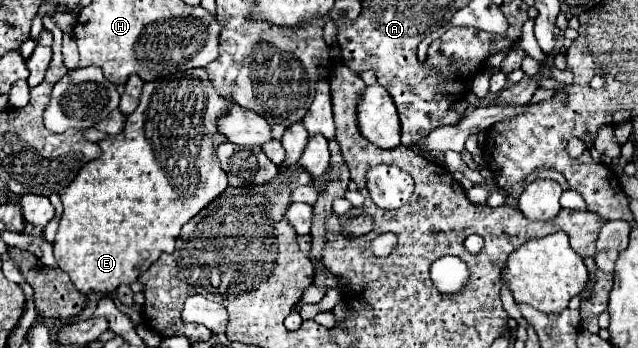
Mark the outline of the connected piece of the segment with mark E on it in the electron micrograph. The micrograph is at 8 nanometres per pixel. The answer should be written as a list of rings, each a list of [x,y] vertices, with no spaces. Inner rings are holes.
[[[193,70],[189,76],[177,74],[177,86],[175,88],[163,86],[159,80],[147,82],[143,86],[143,90],[141,90],[141,100],[139,100],[137,110],[131,116],[127,116],[127,120],[125,120],[125,128],[115,136],[105,136],[103,140],[99,140],[99,148],[103,150],[101,158],[87,162],[79,170],[75,180],[61,192],[63,220],[59,224],[59,230],[57,230],[57,236],[55,236],[55,242],[53,242],[53,254],[55,254],[55,260],[57,260],[59,268],[69,274],[71,282],[75,284],[75,288],[79,292],[83,292],[83,294],[89,294],[89,292],[113,292],[119,284],[133,284],[159,258],[161,252],[173,252],[175,250],[175,240],[179,238],[181,228],[193,216],[197,216],[209,202],[213,202],[221,192],[227,190],[227,176],[225,176],[225,172],[221,168],[221,162],[217,160],[217,146],[227,142],[227,138],[219,132],[217,120],[219,120],[219,116],[223,116],[227,112],[229,104],[233,104],[233,100],[229,96],[221,96],[219,92],[215,92],[215,86],[213,86],[211,80],[207,80],[207,84],[205,84],[205,76],[199,70]],[[139,112],[145,112],[145,118],[141,118]]]

